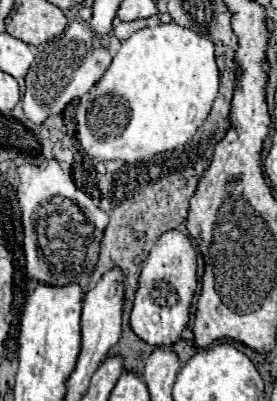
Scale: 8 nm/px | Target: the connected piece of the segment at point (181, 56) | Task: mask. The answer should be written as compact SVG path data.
M174 21L152 29L140 29L122 41L120 51L112 59L112 65L88 93L88 99L80 99L76 109L78 141L82 149L98 161L120 159L134 163L164 151L172 151L178 145L190 141L196 129L204 123L212 101L218 95L219 84L220 73L214 61L214 43L208 37L198 35L188 27L176 25Z

